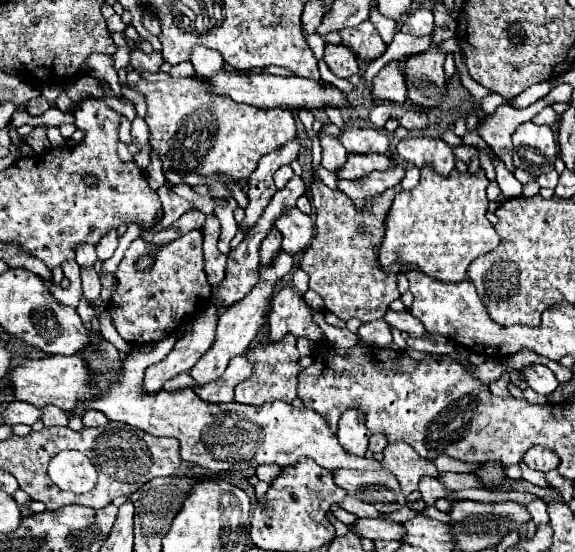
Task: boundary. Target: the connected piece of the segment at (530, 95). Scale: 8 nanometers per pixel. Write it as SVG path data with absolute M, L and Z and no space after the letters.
M546 79L546 81L540 81L540 83L536 83L536 85L528 87L526 91L522 91L522 95L518 95L518 97L510 99L510 103L512 103L514 107L526 107L526 105L534 103L536 99L544 97L544 95L546 95L546 93L548 93L550 89L552 89L552 79Z

